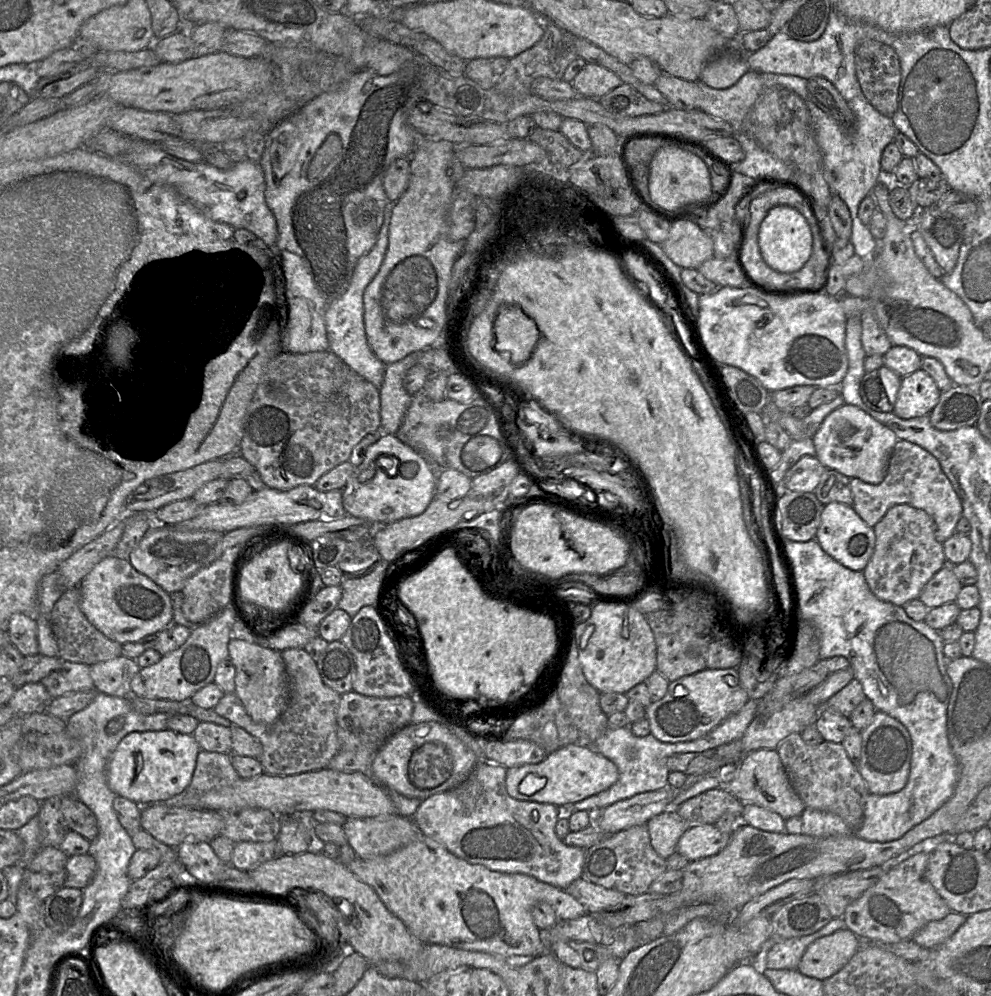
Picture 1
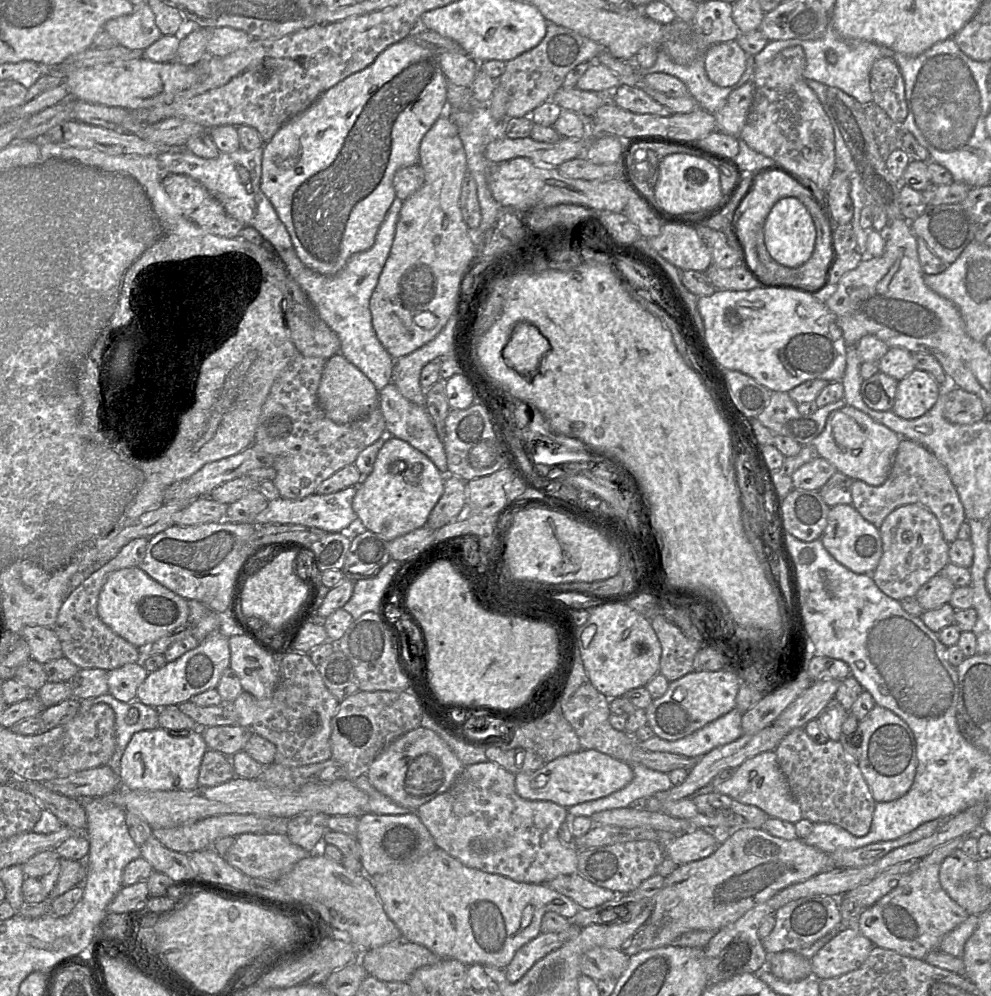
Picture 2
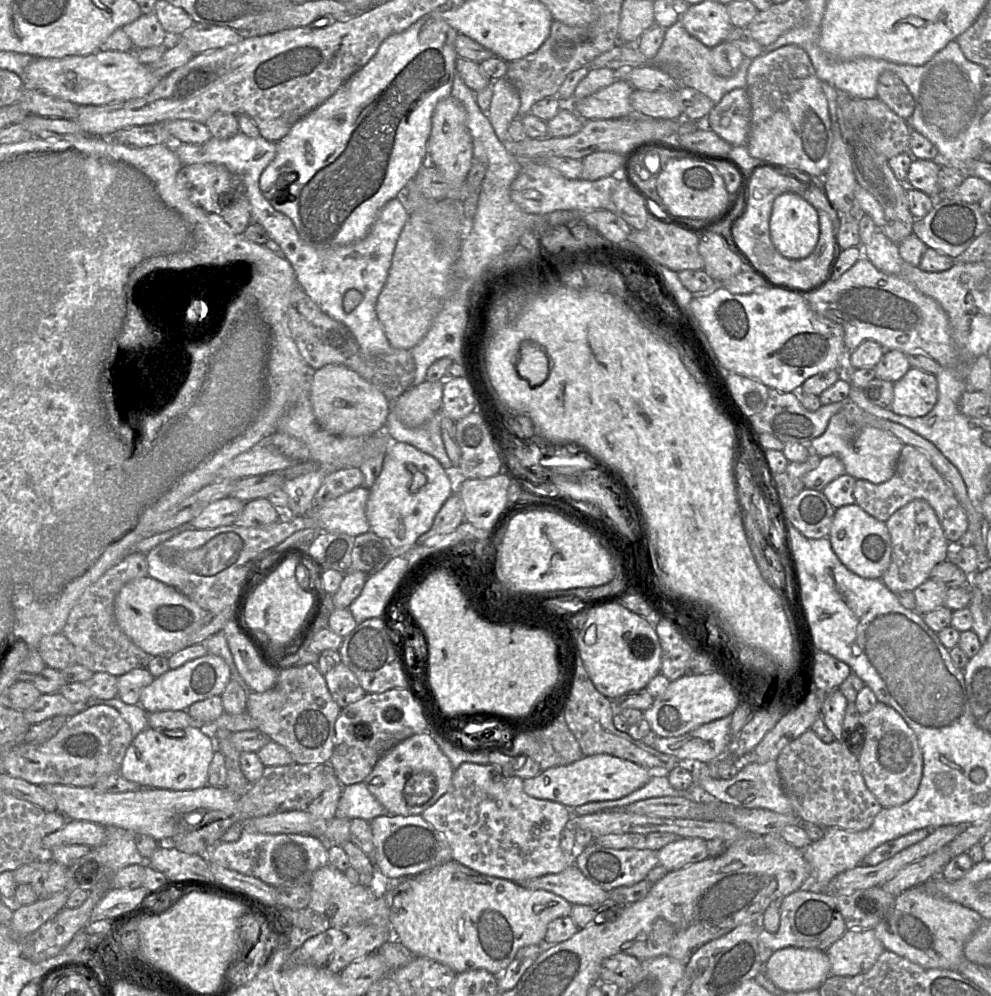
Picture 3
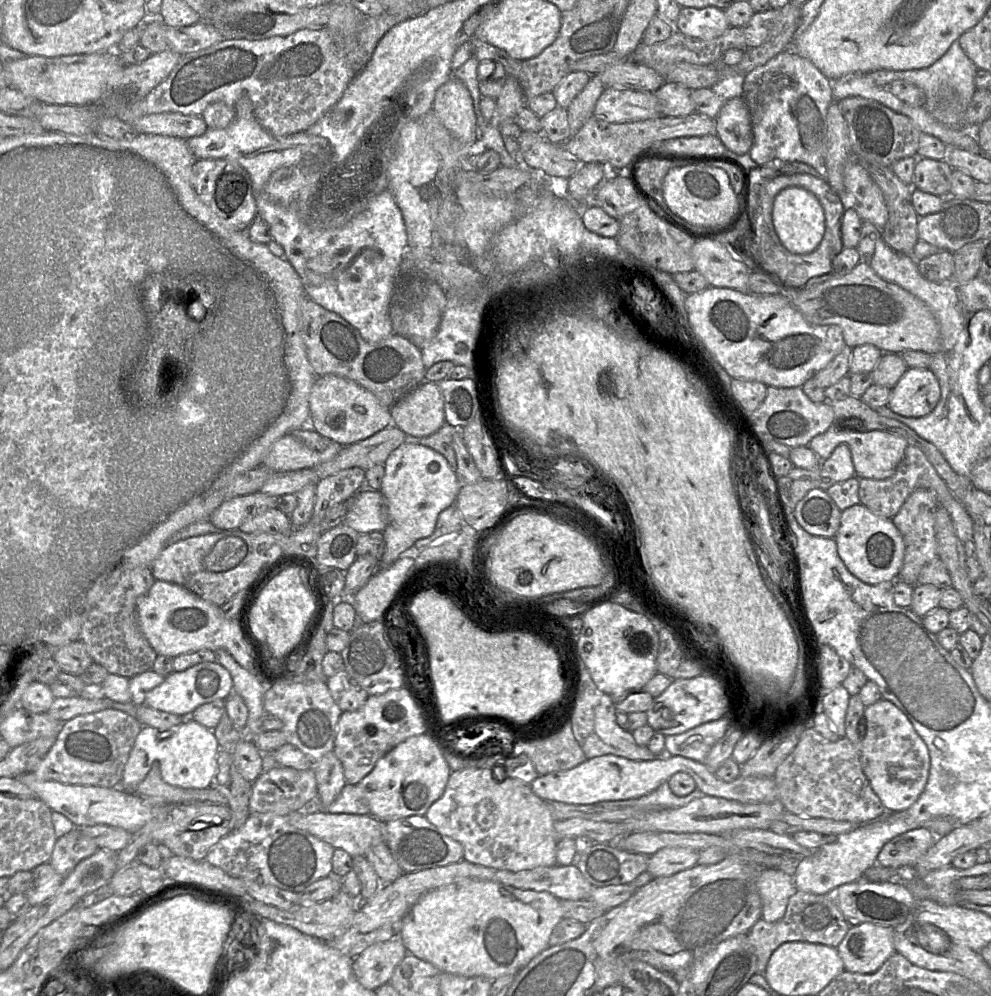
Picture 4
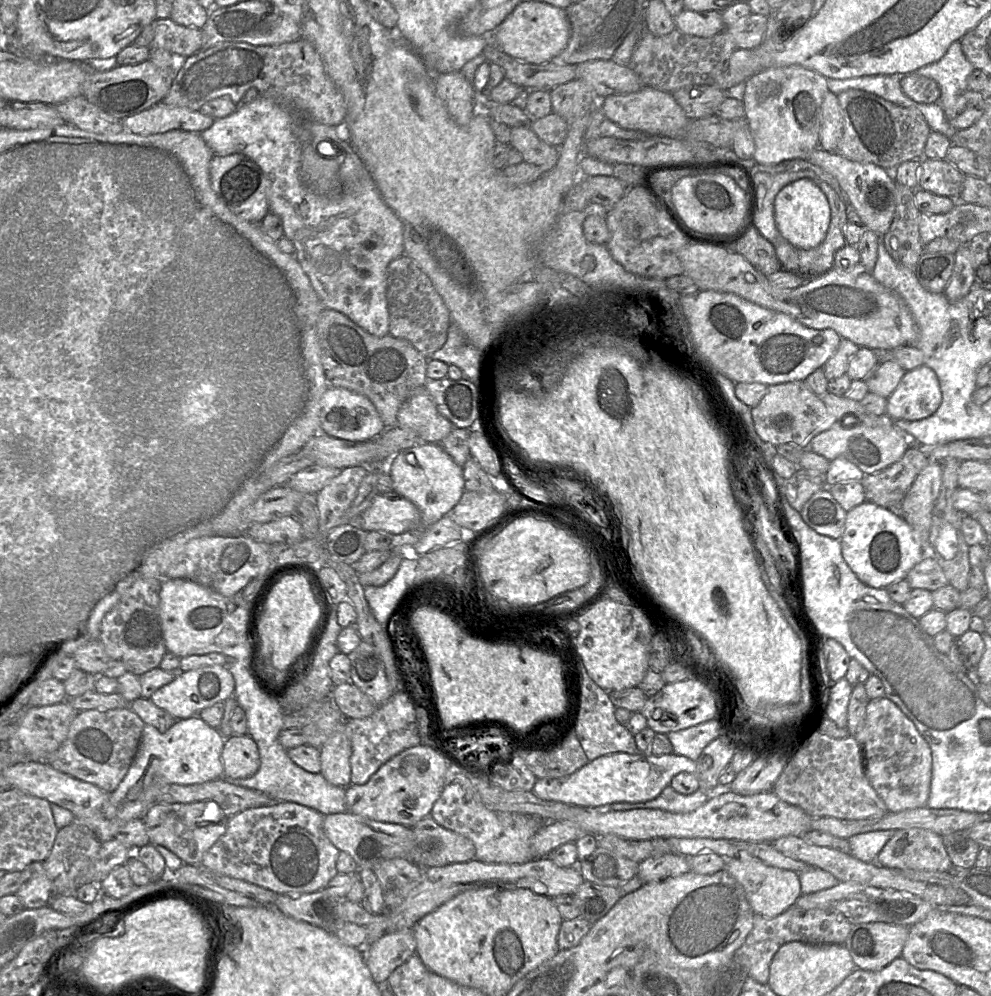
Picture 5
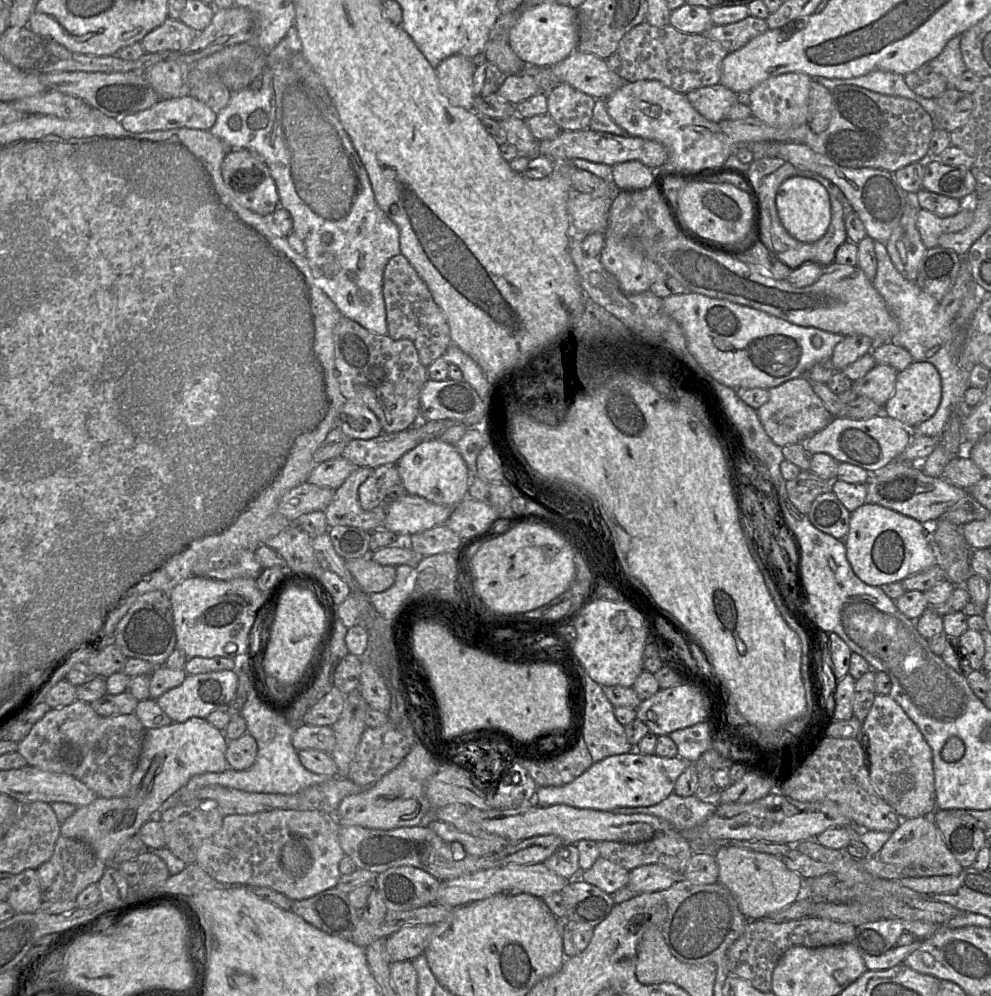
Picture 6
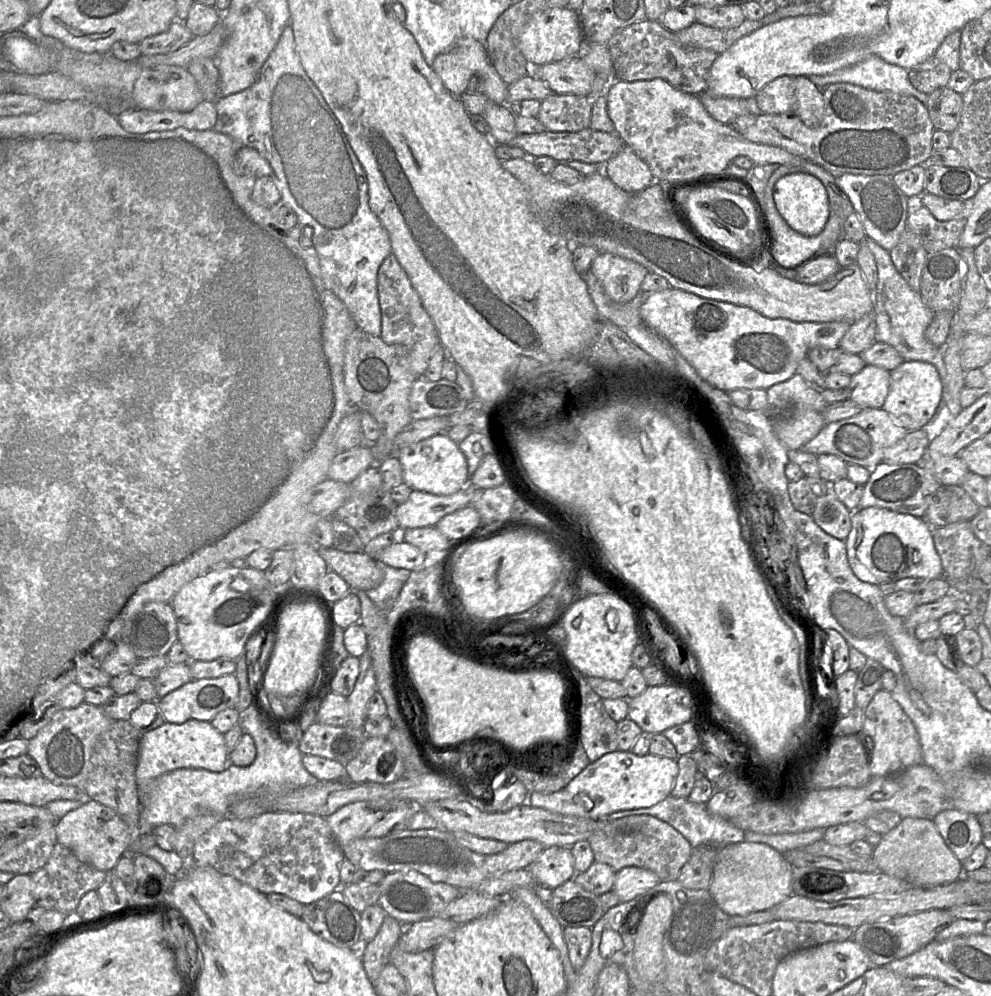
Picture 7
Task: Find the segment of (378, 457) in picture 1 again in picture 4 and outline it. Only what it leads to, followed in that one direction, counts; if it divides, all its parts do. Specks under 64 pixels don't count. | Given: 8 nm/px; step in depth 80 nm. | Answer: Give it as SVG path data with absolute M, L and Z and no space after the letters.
M405 442L395 449L385 462L385 475L380 492L385 498L388 523L382 532L385 550L379 569L388 568L400 554L415 542L430 536L439 514L456 502L460 481L445 457L432 448Z

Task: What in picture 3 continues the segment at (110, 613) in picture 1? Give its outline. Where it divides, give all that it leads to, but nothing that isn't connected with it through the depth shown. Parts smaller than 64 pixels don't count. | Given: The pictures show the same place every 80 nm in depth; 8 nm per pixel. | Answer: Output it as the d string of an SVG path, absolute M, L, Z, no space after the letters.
M149 576L125 584L114 601L114 616L117 624L130 640L149 656L163 656L167 658L188 647L189 639L201 629L206 613L199 605L175 588L167 586Z

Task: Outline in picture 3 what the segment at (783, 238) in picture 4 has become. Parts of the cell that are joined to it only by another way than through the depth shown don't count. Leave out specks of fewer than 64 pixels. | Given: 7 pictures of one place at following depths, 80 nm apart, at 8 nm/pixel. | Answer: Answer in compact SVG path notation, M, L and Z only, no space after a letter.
M783 193L775 198L769 221L771 241L776 250L787 259L803 259L811 254L819 238L817 210L805 199L793 193Z

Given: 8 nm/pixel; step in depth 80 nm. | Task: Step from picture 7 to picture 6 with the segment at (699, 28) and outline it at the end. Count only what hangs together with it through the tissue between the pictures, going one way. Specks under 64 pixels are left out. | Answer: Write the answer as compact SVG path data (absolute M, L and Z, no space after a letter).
M748 15L736 23L722 26L711 25L703 34L721 43L728 52L732 52L740 49L767 29L765 19Z

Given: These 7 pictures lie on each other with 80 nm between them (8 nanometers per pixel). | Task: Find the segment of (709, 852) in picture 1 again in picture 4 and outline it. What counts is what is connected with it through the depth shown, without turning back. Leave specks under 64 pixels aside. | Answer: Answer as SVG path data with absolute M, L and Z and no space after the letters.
M663 848L649 856L646 871L654 878L671 876L697 865L699 854L690 848Z

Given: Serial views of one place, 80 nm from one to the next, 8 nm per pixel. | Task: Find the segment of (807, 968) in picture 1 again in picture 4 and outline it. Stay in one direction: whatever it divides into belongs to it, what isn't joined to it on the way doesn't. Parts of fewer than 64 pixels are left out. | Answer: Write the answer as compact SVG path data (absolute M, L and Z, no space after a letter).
M872 923L850 926L845 937L836 948L843 960L844 971L859 974L874 973L895 953L894 927L880 926Z

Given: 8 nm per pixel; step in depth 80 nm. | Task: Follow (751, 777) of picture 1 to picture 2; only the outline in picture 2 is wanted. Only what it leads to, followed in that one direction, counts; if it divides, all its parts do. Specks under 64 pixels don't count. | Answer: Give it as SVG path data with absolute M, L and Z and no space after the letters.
M774 750L762 752L744 761L736 768L735 774L729 780L720 781L715 778L712 782L715 792L727 795L740 803L756 806L769 817L779 818L793 824L803 818L800 805L780 769Z

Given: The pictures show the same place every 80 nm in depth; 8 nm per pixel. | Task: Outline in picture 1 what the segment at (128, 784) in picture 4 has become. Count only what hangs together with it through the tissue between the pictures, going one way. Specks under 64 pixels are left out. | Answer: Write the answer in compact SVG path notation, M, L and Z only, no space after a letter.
M170 729L129 733L120 741L108 762L108 786L117 796L140 806L164 802L188 788L199 751L200 747L192 734Z

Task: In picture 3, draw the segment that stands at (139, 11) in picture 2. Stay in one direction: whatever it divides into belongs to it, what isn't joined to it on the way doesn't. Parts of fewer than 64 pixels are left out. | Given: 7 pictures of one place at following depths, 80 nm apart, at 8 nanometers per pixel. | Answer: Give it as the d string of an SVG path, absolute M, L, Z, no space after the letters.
M155 13L142 14L137 20L121 28L135 48L152 48L165 43L171 37L164 32Z

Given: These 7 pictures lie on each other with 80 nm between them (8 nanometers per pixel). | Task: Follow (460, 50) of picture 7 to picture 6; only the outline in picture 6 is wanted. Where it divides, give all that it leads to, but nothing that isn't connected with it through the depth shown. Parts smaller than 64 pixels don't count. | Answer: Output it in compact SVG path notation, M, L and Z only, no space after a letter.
M456 54L444 59L435 68L440 90L452 105L473 109L473 73L476 67L472 58Z

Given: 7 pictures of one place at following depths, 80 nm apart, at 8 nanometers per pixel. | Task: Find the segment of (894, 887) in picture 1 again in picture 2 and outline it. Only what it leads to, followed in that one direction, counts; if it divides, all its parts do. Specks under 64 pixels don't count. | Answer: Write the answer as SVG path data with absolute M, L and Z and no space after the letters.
M955 838L920 859L917 868L903 878L896 888L859 915L857 930L874 946L893 950L911 958L923 960L927 954L938 950L943 937L970 915L948 895L939 880L943 860L960 848L963 838Z

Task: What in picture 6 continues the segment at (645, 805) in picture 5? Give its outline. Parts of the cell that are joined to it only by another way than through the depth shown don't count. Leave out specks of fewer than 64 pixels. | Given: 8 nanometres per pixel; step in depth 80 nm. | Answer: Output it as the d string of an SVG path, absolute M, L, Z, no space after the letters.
M674 792L660 803L649 807L616 807L608 811L613 814L648 814L662 818L669 822L678 831L685 831L702 825L716 810L717 803L714 800L701 800L695 795L682 797Z

